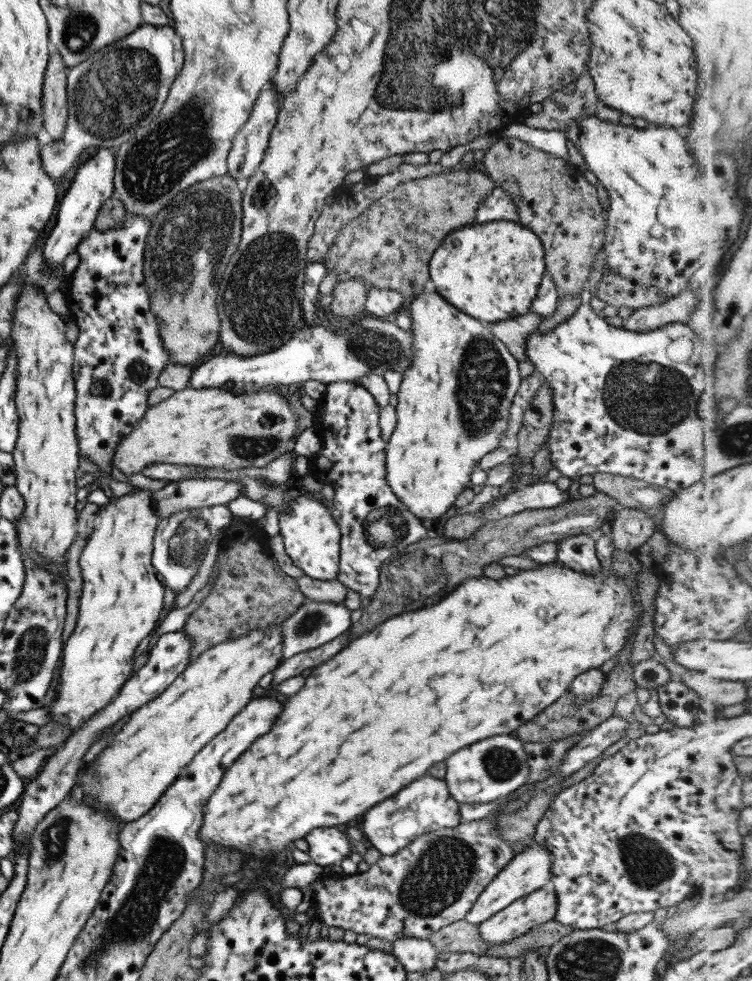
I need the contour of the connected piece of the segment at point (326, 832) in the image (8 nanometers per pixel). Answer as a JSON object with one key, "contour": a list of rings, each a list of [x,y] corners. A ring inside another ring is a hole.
{"contour":[[[336,827],[310,830],[304,840],[308,846],[306,853],[309,855],[309,862],[321,867],[338,864],[352,850],[351,845],[348,845],[350,838]]]}

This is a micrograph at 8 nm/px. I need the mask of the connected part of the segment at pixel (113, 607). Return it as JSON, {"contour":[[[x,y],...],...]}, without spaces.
{"contour":[[[137,489],[136,491],[129,491],[120,497],[112,497],[106,505],[100,505],[97,511],[93,532],[87,540],[81,555],[78,559],[78,566],[81,572],[81,595],[78,603],[78,617],[72,630],[72,633],[67,637],[65,644],[62,645],[61,652],[61,667],[59,667],[59,684],[56,688],[56,696],[49,704],[45,704],[43,709],[50,712],[52,715],[51,721],[65,724],[70,728],[71,733],[74,733],[93,713],[97,713],[104,706],[110,703],[110,700],[118,693],[118,690],[123,686],[123,682],[130,678],[133,668],[133,649],[137,646],[138,642],[145,638],[149,633],[156,628],[159,622],[159,612],[163,608],[164,600],[167,597],[165,589],[162,587],[160,579],[155,577],[156,572],[150,564],[151,548],[156,525],[156,510],[152,503],[152,492],[146,489]]]}

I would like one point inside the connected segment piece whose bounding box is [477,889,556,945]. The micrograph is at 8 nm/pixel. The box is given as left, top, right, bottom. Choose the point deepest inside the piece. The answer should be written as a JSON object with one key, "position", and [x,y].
{"position":[539,906]}

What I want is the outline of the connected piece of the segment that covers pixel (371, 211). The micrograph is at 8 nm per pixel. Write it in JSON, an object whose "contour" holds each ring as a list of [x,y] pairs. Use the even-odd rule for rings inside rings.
{"contour":[[[466,166],[461,170],[444,170],[440,174],[430,175],[424,178],[417,178],[416,180],[403,181],[391,189],[383,197],[379,197],[374,200],[360,215],[357,215],[352,221],[346,222],[339,230],[336,239],[331,243],[330,249],[327,251],[326,257],[322,262],[326,272],[330,272],[336,276],[336,283],[343,282],[345,280],[351,280],[352,278],[360,278],[362,284],[368,289],[371,288],[385,288],[398,292],[402,297],[407,300],[412,299],[414,296],[419,295],[422,292],[423,283],[429,279],[428,262],[433,254],[433,251],[439,246],[443,236],[447,236],[449,232],[462,228],[463,226],[472,224],[472,220],[475,216],[475,209],[482,201],[482,198],[491,190],[495,188],[495,183],[489,179],[486,175],[481,174],[479,171],[472,171],[470,166]]]}

